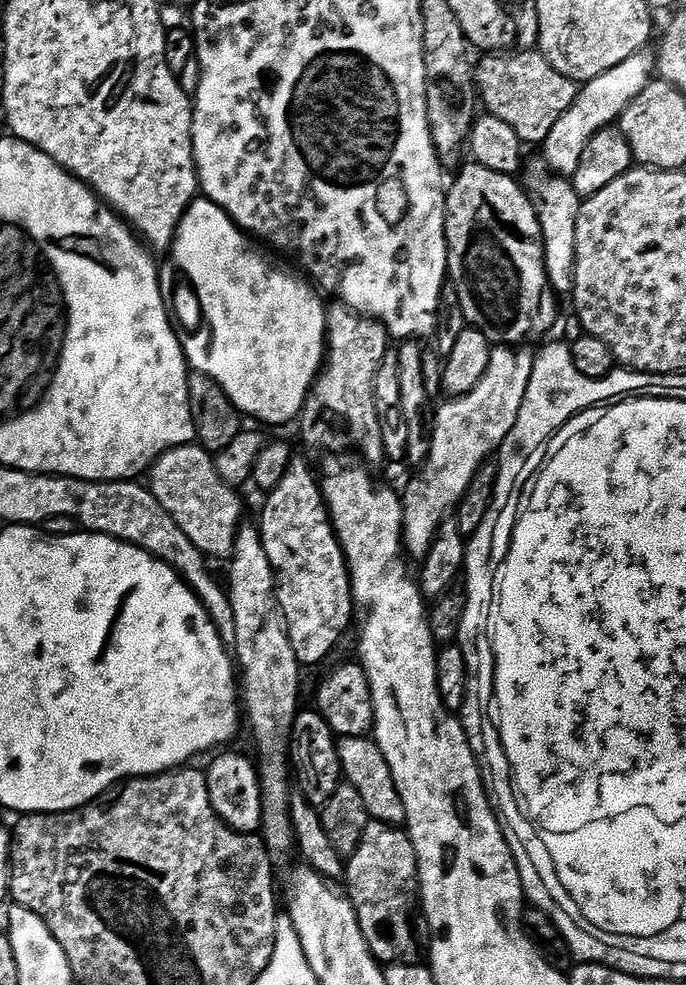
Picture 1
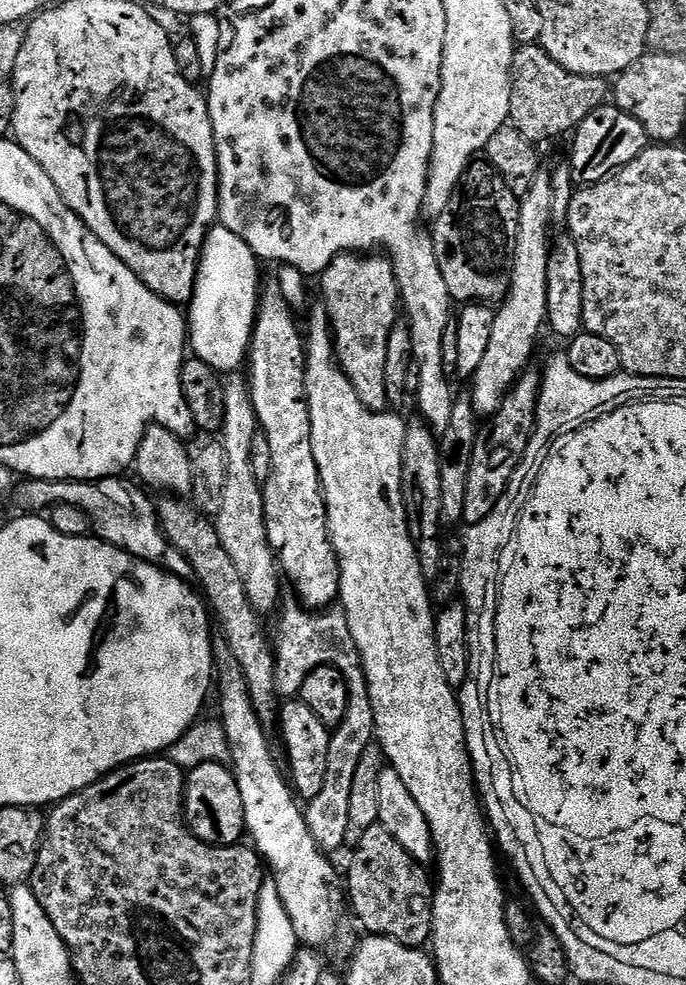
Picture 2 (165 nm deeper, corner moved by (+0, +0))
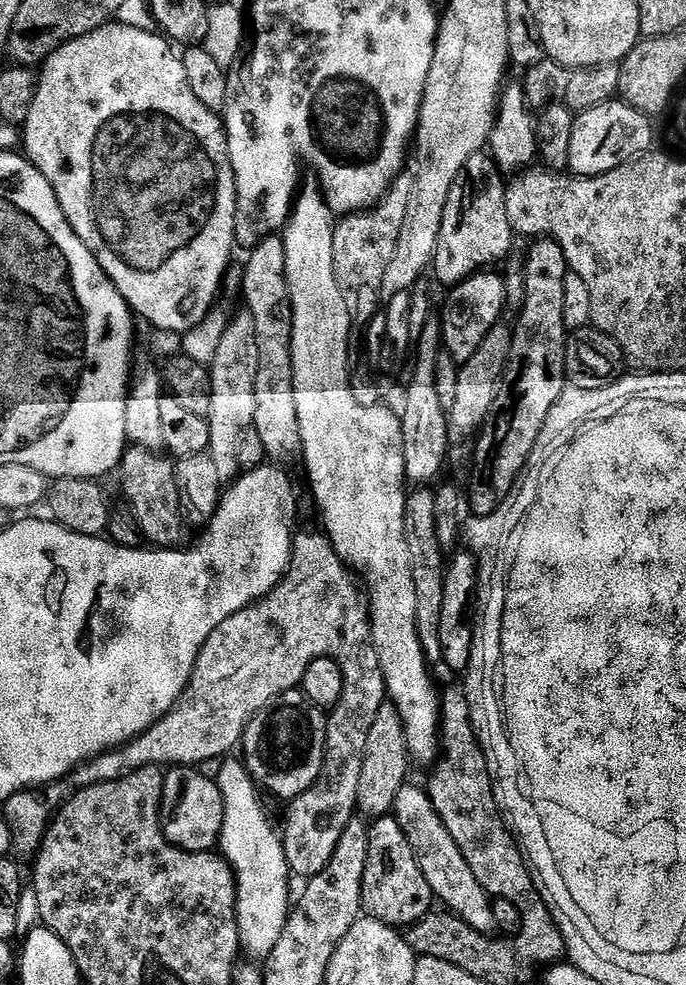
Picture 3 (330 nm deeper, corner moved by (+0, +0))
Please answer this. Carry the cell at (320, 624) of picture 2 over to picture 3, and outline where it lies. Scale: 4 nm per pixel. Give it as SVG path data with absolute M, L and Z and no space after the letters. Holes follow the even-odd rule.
M320 530L297 531L292 537L292 563L280 585L267 598L226 618L226 622L206 638L184 693L157 724L127 744L84 761L64 779L19 792L6 801L2 818L10 826L13 849L28 858L33 857L40 849L36 841L44 840L54 813L75 792L102 782L118 782L139 768L204 766L200 764L207 760L216 762L227 757L231 753L228 751L243 741L246 726L258 710L283 692L299 689L310 662L330 658L338 662L348 688L348 716L352 716L348 772L332 772L336 764L344 764L344 760L332 760L332 764L328 764L328 776L324 776L324 788L320 788L320 792L306 790L296 797L300 804L291 801L291 813L282 827L284 853L293 877L311 878L326 870L338 846L336 824L345 824L344 816L352 815L348 808L320 808L320 804L336 804L336 800L340 800L340 804L356 804L348 788L356 784L356 772L362 772L366 738L370 734L368 724L356 724L356 720L372 720L372 712L378 712L386 703L384 675L372 641L368 601L352 574L353 569L334 550L327 534ZM336 776L344 776L344 780L336 784ZM332 788L344 788L344 792L332 792Z

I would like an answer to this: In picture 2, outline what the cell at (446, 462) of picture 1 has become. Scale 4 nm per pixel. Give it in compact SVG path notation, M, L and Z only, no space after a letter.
M541 170L536 173L535 180L527 194L519 201L520 217L518 218L518 234L516 235L516 249L512 259L512 285L508 288L508 295L495 309L494 327L490 337L490 343L486 354L482 358L482 366L470 378L472 393L470 399L477 417L491 418L502 406L506 394L511 390L522 373L529 367L528 359L536 348L536 339L540 336L540 327L545 327L548 318L546 306L546 266L550 251L550 236L548 232L552 228L552 215L550 210L554 203L554 190L552 189L552 177L547 171Z

